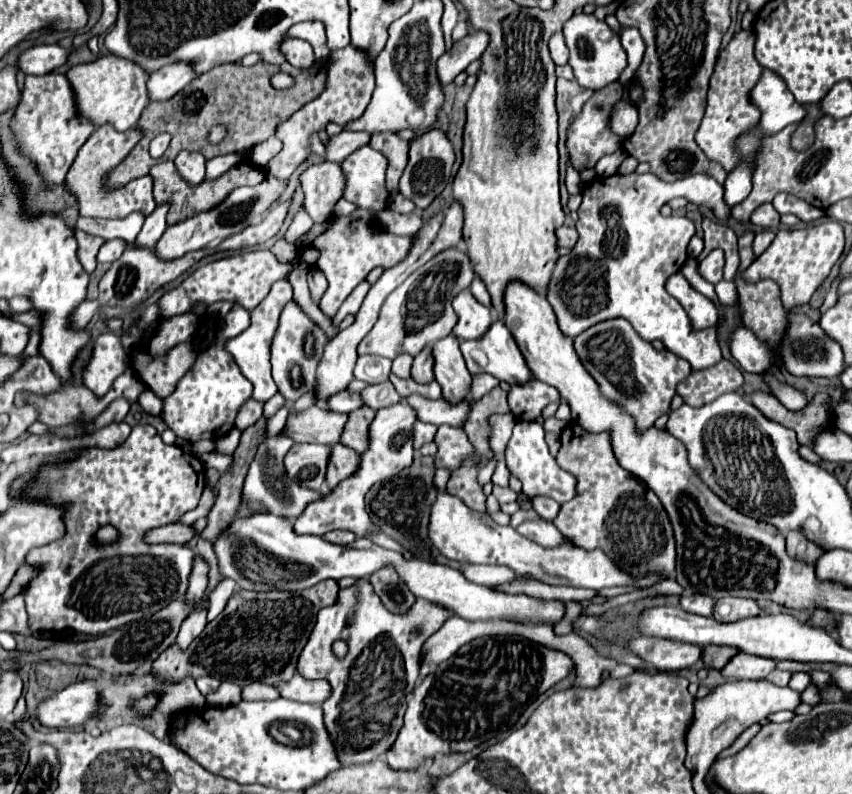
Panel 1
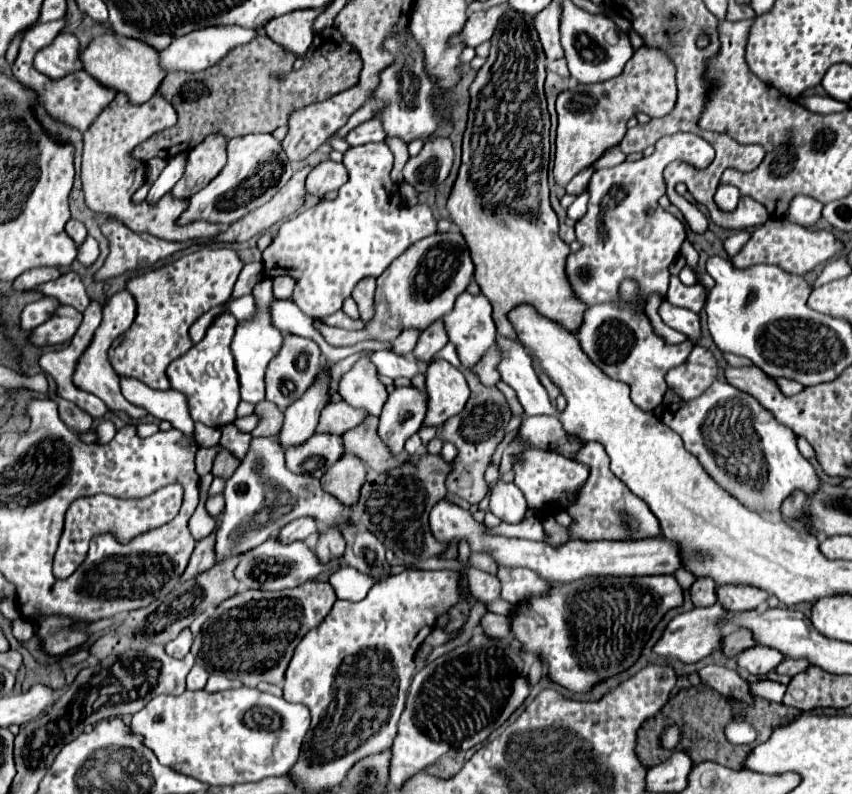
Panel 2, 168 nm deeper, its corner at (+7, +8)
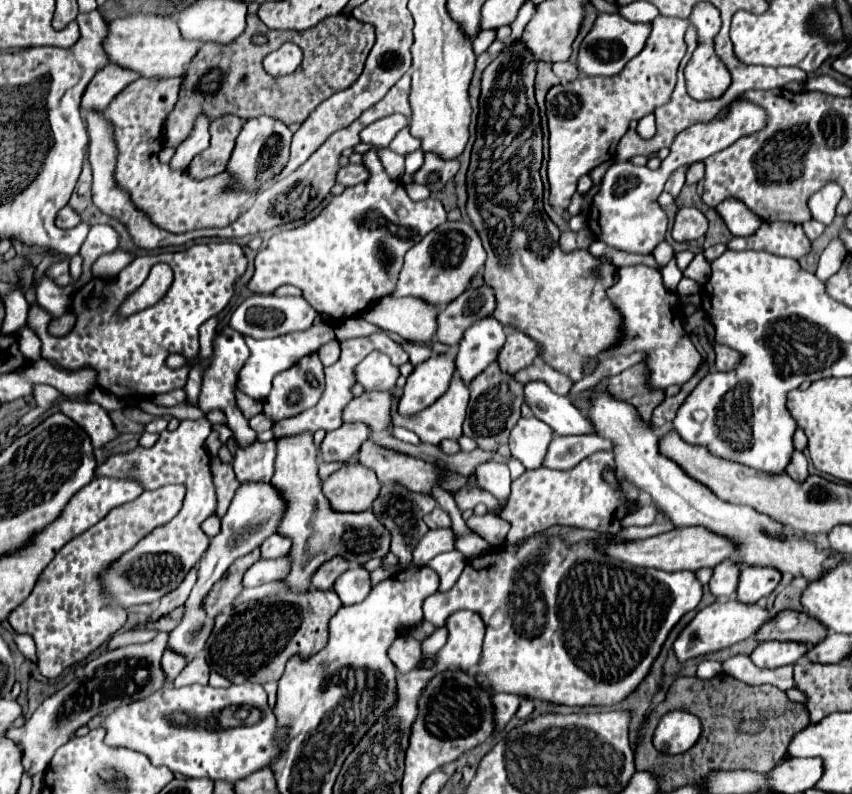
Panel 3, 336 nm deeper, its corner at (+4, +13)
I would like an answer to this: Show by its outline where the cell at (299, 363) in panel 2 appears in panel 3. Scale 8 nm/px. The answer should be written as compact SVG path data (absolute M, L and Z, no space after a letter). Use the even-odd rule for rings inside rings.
M310 352L306 354L298 364L294 364L292 368L280 372L274 382L272 382L272 392L264 402L264 412L272 418L272 420L282 420L288 416L294 416L306 408L316 406L316 402L320 400L324 392L324 366L318 358L318 352Z

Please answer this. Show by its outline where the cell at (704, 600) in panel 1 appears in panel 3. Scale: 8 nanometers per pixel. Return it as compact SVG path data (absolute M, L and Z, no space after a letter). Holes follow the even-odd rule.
M728 560L720 562L714 568L714 574L708 582L710 592L716 598L728 598L730 594L734 594L736 584L738 584L738 568L736 568L736 564L728 564Z

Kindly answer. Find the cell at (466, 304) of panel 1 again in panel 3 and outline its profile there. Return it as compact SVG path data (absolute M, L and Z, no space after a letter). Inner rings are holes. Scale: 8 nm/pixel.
M484 316L476 320L462 336L456 354L456 370L460 378L468 384L478 376L488 364L496 360L500 344L506 340L504 326L494 320L494 316Z

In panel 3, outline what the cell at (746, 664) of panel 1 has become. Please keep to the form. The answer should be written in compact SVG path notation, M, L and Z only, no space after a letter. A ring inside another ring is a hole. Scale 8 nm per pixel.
M760 642L750 654L750 660L758 668L780 668L786 664L794 664L804 656L806 650L808 646L800 642Z

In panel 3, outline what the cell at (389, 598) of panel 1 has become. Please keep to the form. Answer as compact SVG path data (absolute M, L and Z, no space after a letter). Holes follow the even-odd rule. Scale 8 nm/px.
M300 432L300 434L292 434L292 436L284 436L280 440L276 440L276 464L274 464L274 476L272 476L272 484L276 484L276 488L284 490L284 498L288 500L288 512L284 514L284 520L280 522L278 532L292 538L292 572L286 578L290 588L294 590L306 590L308 588L308 580L312 576L312 572L324 564L324 560L330 560L332 556L340 554L350 562L368 562L374 556L386 556L388 548L390 548L390 536L388 530L376 520L372 510L364 510L364 512L338 512L330 506L330 502L326 500L326 496L320 490L320 480L318 480L318 462L316 462L316 446L314 446L314 434L312 432Z

